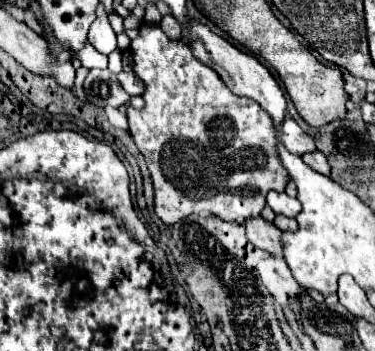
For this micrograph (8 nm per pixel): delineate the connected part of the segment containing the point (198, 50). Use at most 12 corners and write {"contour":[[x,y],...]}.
{"contour":[[191,19],[187,45],[279,129],[287,101],[269,69]]}

